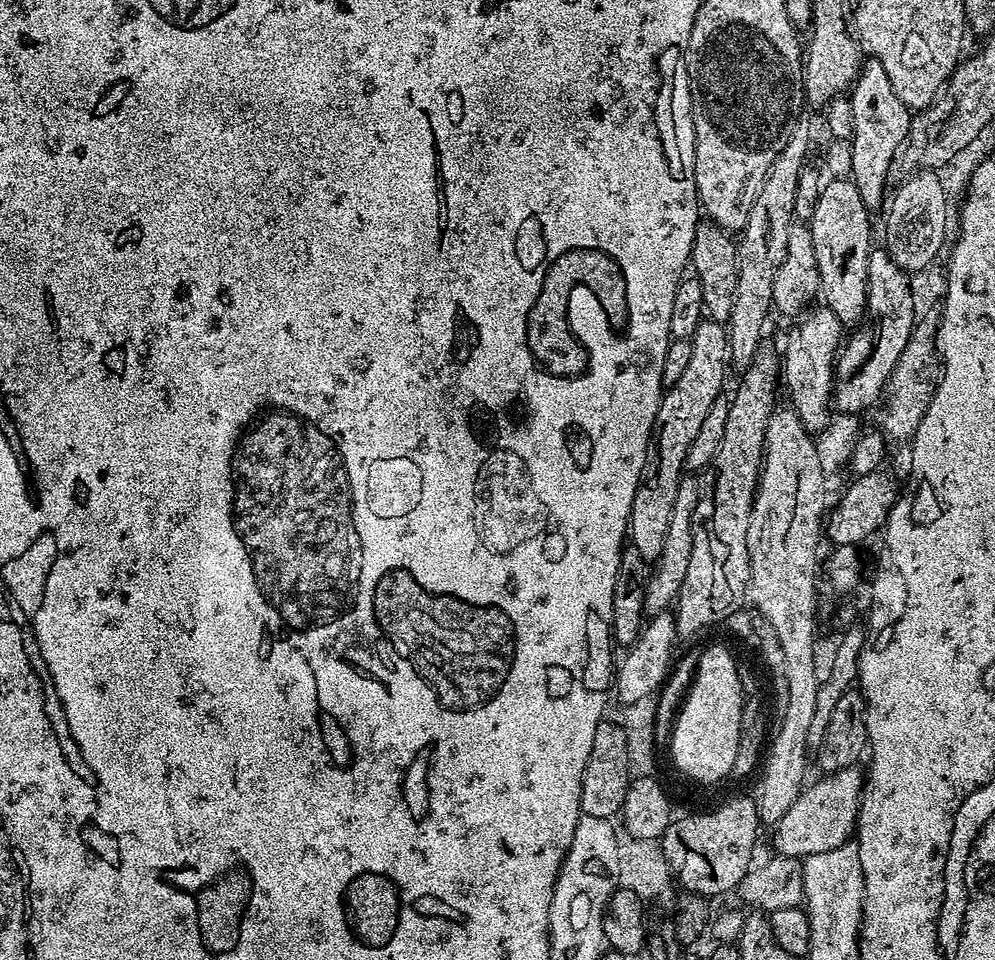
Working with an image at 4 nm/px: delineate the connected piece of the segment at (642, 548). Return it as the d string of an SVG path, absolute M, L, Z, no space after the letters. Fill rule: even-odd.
M703 319L694 334L690 346L690 362L678 382L674 382L660 397L656 427L648 449L648 463L640 485L634 494L634 506L628 519L627 539L642 558L655 562L666 546L666 530L670 530L670 514L674 514L674 498L678 498L678 486L685 475L686 454L698 435L702 421L710 406L722 395L724 389L724 360L729 359L728 334L725 325Z

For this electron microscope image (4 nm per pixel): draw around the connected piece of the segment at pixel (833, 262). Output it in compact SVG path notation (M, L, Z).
M829 179L821 187L820 197L814 206L814 218L810 222L814 238L814 258L818 258L823 307L834 310L834 314L845 326L859 325L864 319L864 307L868 304L868 259L874 247L872 224L868 221L868 216L870 210L862 202L862 194L858 194L851 179Z

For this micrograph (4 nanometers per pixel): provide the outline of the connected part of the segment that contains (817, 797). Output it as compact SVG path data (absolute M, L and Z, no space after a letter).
M859 767L843 768L837 772L821 775L812 785L800 793L800 797L786 810L774 825L772 836L775 851L782 856L803 858L822 854L822 850L834 850L853 839L860 818L860 798L864 791L866 776Z

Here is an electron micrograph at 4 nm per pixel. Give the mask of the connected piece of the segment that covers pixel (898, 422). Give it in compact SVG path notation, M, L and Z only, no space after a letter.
M935 311L928 312L925 316L924 313L917 315L910 342L906 342L906 350L902 350L902 358L898 358L892 376L888 379L888 387L882 396L884 409L880 412L879 427L889 441L911 441L934 398L937 383L942 375L942 361L936 347L939 326L940 318Z

